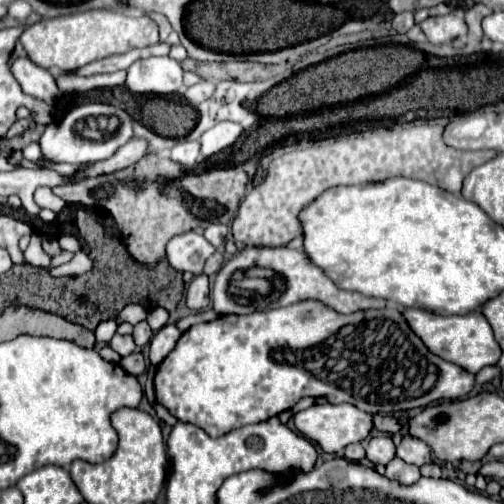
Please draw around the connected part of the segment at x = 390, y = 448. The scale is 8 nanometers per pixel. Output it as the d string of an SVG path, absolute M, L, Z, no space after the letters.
M389 435L371 437L367 443L367 459L375 465L387 465L395 457L395 445Z

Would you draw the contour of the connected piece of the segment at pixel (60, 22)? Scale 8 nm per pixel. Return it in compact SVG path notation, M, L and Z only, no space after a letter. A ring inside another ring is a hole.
M91 9L67 17L41 19L23 31L19 41L35 65L69 73L77 67L105 59L109 55L127 53L135 47L155 45L159 41L159 29L157 23L147 15L127 15L111 9Z

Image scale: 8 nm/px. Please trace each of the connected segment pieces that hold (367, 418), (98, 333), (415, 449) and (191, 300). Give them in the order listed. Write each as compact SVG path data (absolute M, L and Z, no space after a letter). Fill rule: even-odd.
M317 403L305 411L299 411L295 413L293 417L295 421L295 427L305 435L309 437L311 441L319 443L319 447L325 451L325 453L341 453L347 445L351 443L361 443L373 429L373 415L371 413L365 413L357 407L353 407L351 403L341 403L341 405L331 405L331 403Z
M105 321L105 323L99 323L99 327L95 329L95 339L101 341L101 343L107 343L117 331L117 323L115 321Z
M407 435L407 437L403 437L403 441L397 447L397 457L421 467L425 463L431 463L431 447L425 441Z
M197 275L185 293L185 303L191 311L201 311L209 303L209 281L207 275Z

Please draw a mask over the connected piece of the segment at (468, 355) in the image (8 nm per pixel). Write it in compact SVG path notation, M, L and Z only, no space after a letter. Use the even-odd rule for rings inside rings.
M405 309L403 317L407 319L413 333L417 337L421 337L421 341L425 343L425 347L429 351L433 351L435 355L439 355L441 359L445 359L449 363L463 367L469 373L477 373L487 365L497 365L497 361L501 357L501 347L497 345L491 325L487 323L487 319L481 311L463 315L463 317L461 315L443 317L443 315L429 313L425 309Z

